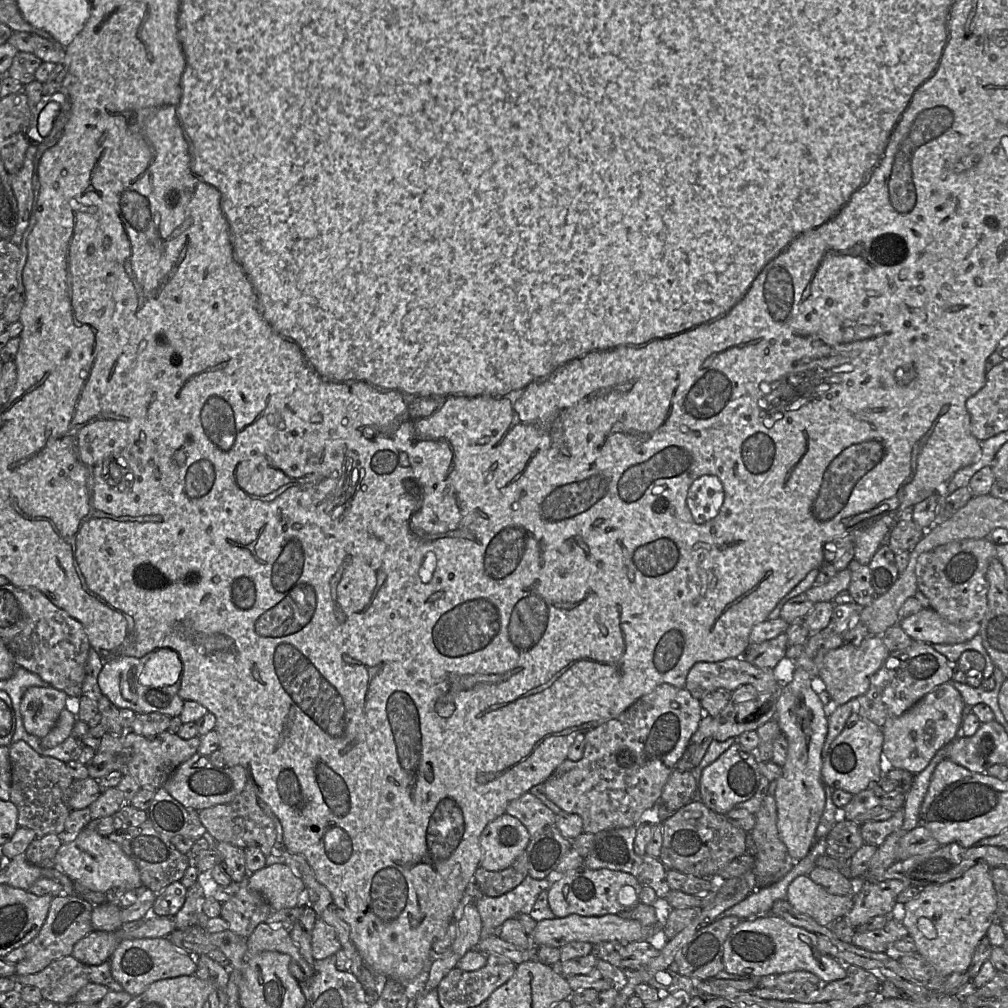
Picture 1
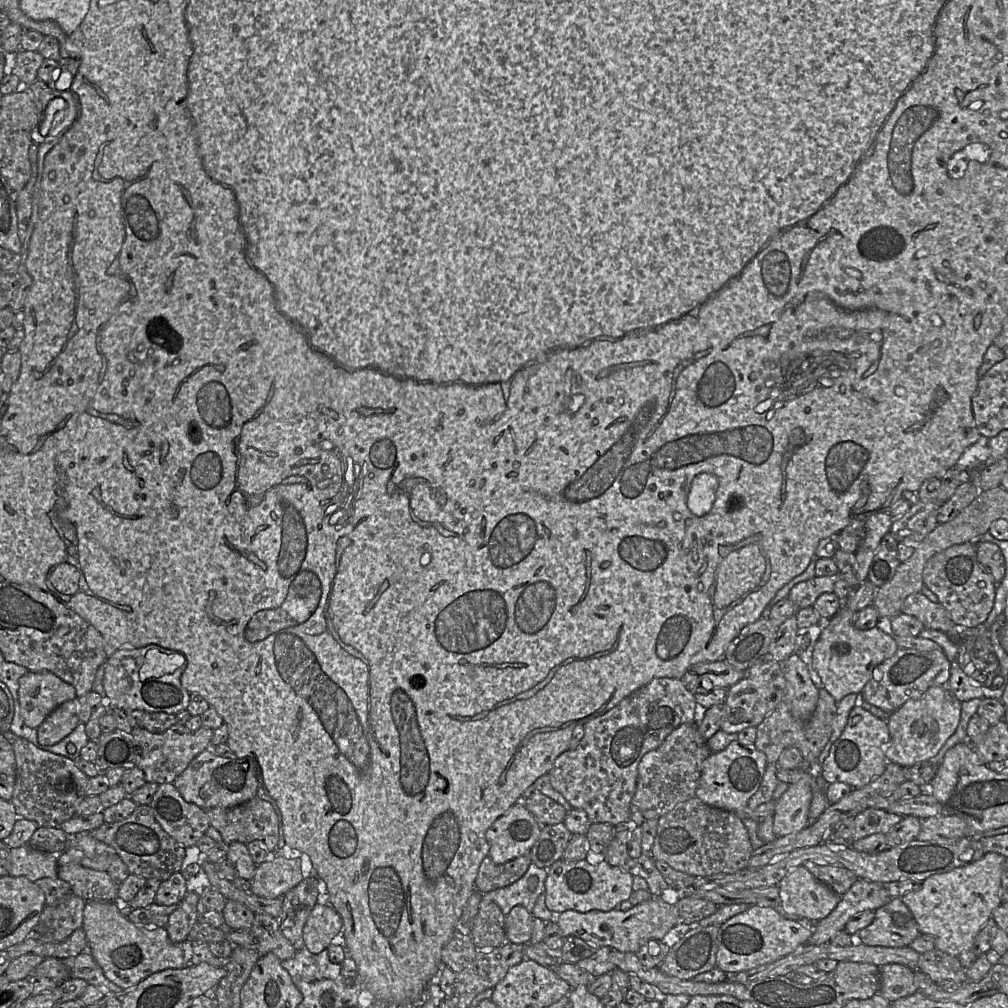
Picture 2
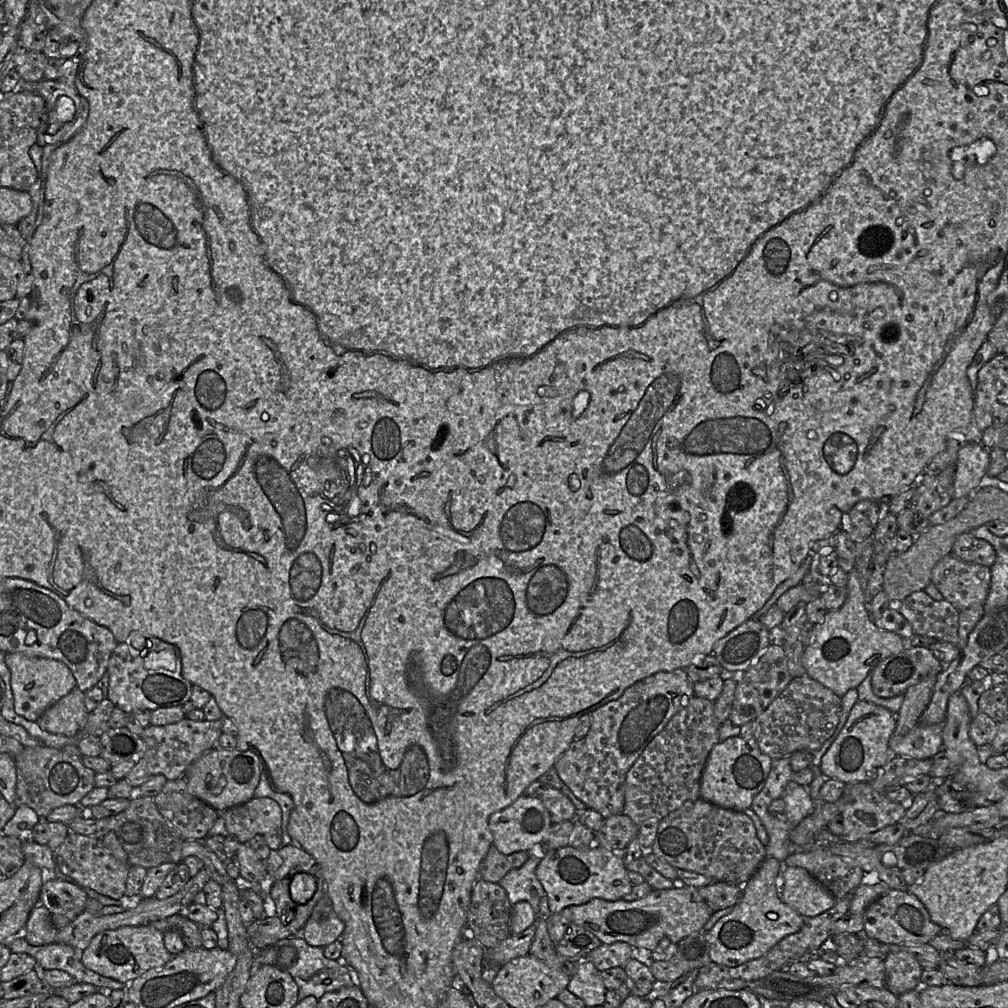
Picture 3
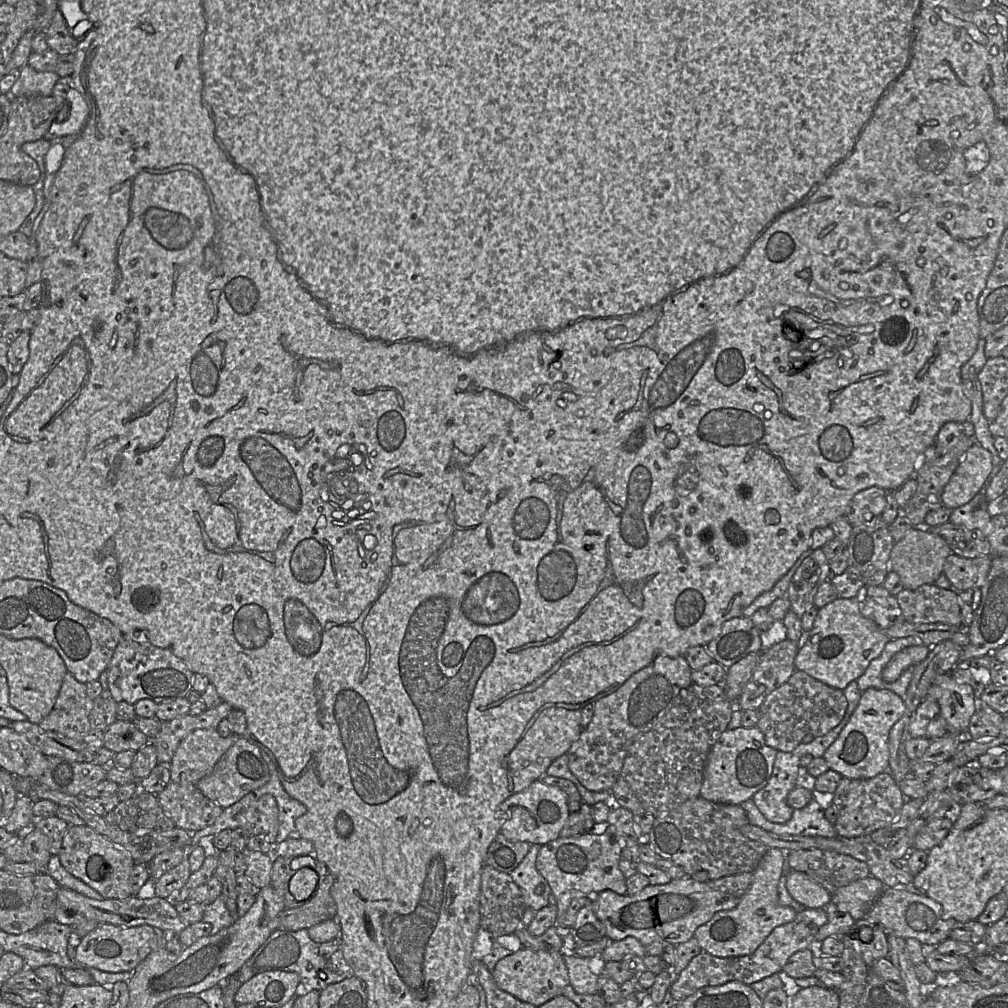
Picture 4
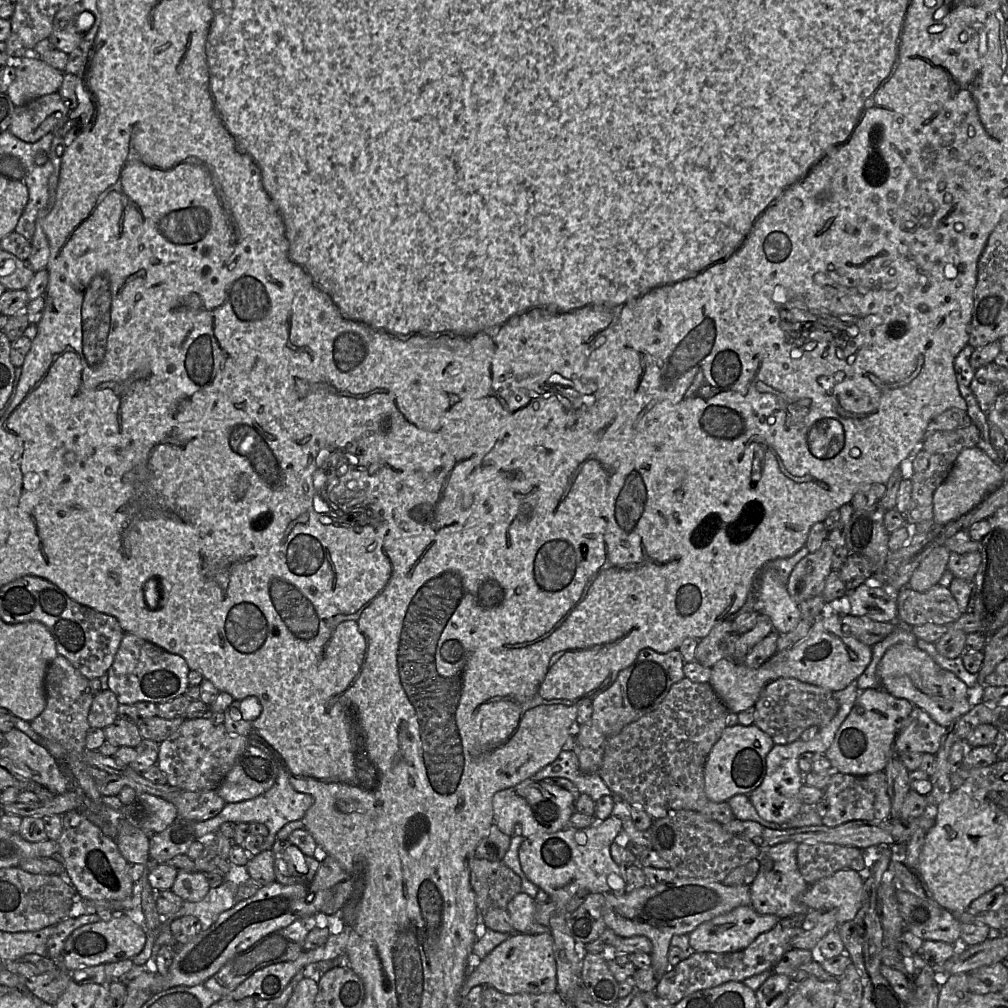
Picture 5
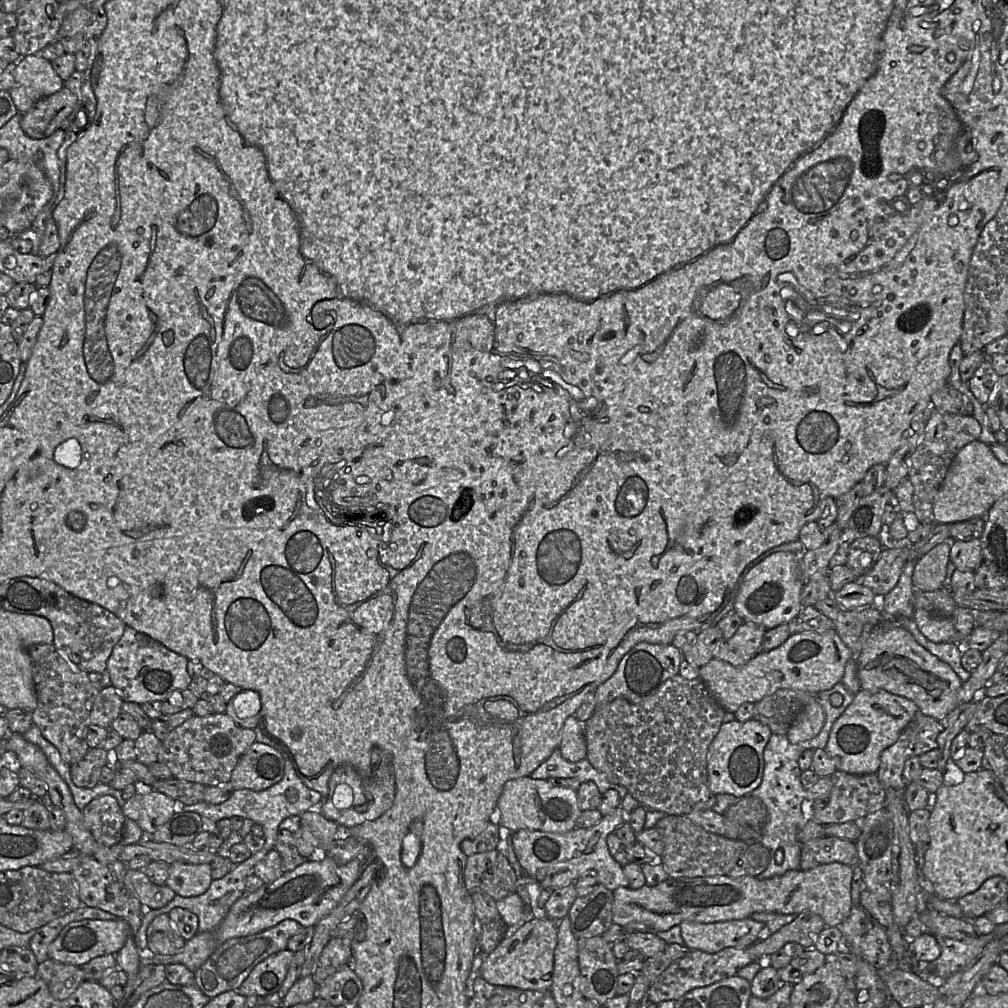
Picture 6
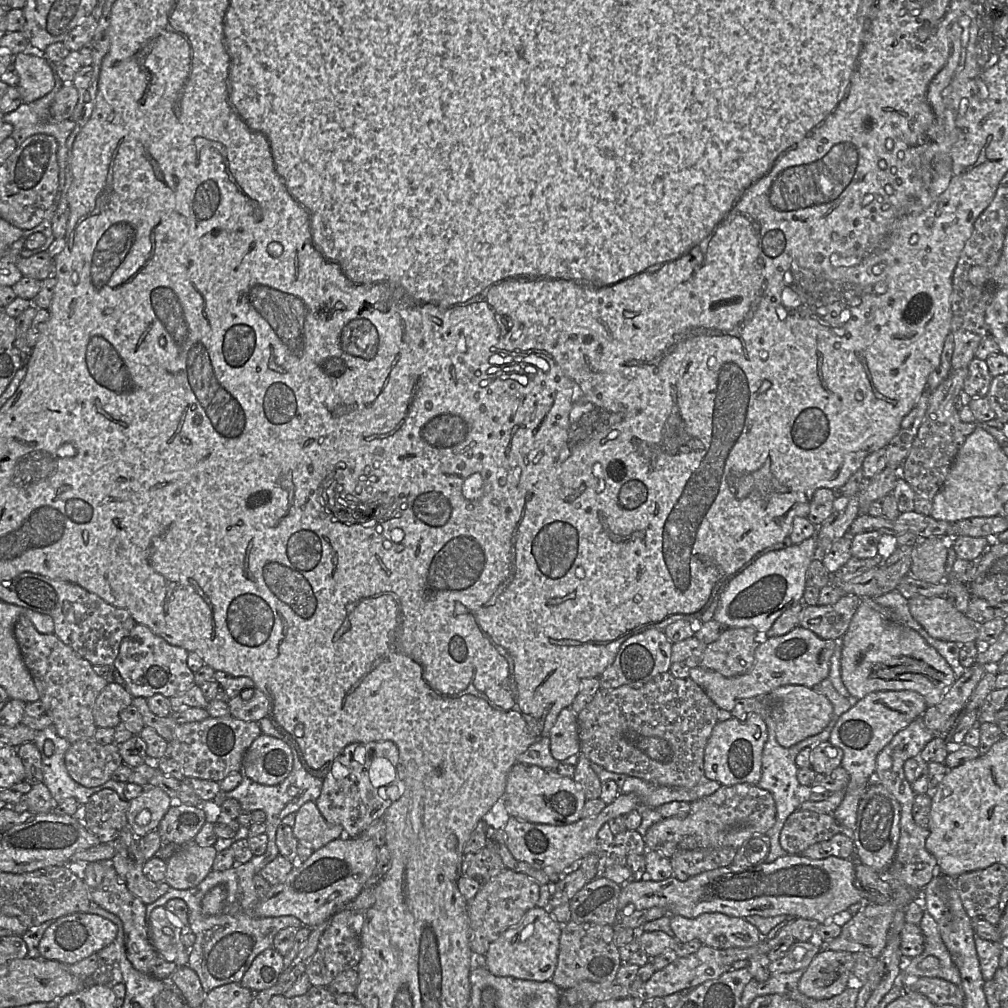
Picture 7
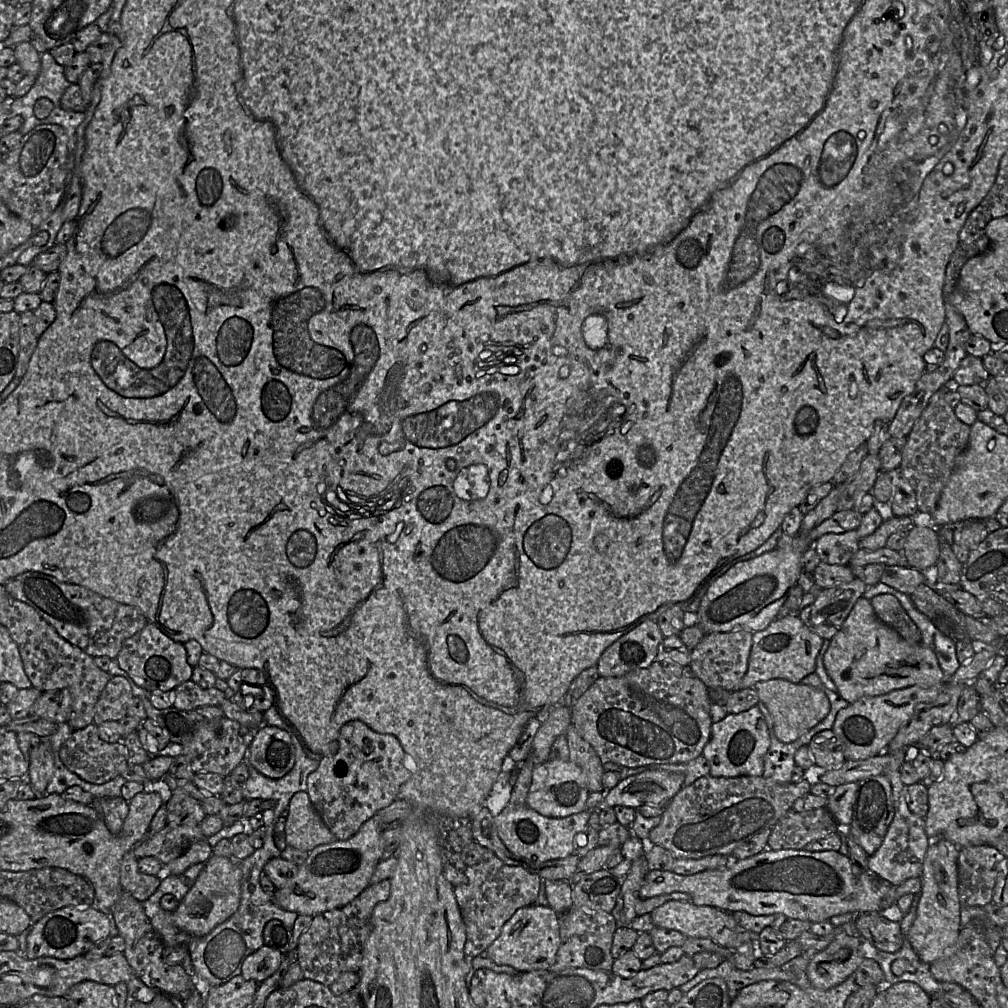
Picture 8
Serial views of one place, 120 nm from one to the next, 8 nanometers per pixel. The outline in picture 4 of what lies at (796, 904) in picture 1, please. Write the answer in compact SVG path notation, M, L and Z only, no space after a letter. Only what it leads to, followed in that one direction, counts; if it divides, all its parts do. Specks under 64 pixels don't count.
M791 871L786 888L791 897L805 908L823 909L831 902L830 893L804 872Z

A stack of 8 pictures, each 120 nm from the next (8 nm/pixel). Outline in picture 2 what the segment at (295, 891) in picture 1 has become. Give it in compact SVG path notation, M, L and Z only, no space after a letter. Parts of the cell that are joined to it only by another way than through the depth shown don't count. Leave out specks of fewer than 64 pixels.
M302 853L300 858L276 857L257 865L251 892L264 898L282 898L311 873L311 861L306 854Z

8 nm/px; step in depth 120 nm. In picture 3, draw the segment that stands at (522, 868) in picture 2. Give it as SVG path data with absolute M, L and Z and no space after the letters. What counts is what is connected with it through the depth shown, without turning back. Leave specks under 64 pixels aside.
M492 844L481 862L479 878L498 883L509 871L520 868L528 860L528 851L518 851L504 855Z

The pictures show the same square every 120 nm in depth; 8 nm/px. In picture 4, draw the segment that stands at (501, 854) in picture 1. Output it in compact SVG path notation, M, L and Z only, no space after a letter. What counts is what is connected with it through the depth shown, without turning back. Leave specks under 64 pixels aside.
M536 780L525 790L511 795L500 804L500 833L509 841L544 845L559 837L569 814L565 792Z

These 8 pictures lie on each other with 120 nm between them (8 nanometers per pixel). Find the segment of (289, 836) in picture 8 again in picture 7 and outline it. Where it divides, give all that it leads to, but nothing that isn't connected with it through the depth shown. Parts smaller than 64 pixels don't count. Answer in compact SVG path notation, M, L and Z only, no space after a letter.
M313 801L306 802L295 813L292 831L298 842L314 851L344 836L343 827L328 823Z

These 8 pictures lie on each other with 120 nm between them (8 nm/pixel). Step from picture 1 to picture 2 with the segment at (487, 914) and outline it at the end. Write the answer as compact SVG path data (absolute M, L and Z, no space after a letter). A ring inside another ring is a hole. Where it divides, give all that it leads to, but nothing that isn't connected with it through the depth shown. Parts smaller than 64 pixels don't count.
M531 862L519 880L509 886L485 892L481 899L491 900L497 904L505 916L513 907L518 905L523 906L532 914L537 898L545 891L547 870ZM532 876L538 878L538 885L533 891L528 888L528 880Z

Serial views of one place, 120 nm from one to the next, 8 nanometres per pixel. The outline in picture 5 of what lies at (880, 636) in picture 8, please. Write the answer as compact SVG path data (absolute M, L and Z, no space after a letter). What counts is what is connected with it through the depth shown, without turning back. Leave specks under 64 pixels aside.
M898 643L883 655L877 668L882 688L897 698L907 699L923 709L938 724L948 727L982 699L982 690L971 690L952 672L939 666L917 646Z

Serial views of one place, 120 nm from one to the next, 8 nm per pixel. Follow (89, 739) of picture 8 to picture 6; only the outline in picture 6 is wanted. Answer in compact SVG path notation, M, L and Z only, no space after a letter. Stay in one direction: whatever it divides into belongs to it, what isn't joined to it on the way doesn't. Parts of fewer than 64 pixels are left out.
M90 748L78 762L70 765L73 782L80 788L94 788L100 783L101 771L109 764L109 754L103 748Z

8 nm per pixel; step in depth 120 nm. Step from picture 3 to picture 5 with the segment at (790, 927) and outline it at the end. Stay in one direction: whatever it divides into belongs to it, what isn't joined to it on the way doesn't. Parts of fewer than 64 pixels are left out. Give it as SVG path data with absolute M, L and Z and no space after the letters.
M752 905L739 906L696 927L688 934L689 943L695 952L731 953L745 949L760 934L771 930L780 918L773 914L757 913Z

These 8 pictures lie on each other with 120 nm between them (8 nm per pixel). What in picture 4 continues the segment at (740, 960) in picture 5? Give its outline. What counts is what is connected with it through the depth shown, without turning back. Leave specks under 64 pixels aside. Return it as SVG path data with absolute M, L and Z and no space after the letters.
M805 908L797 913L793 921L776 927L752 954L721 958L702 950L700 954L690 961L670 986L673 999L676 1003L679 1003L706 986L723 985L730 981L739 981L751 985L773 974L780 973L794 953L810 948L819 929L827 920L828 917L824 908Z

